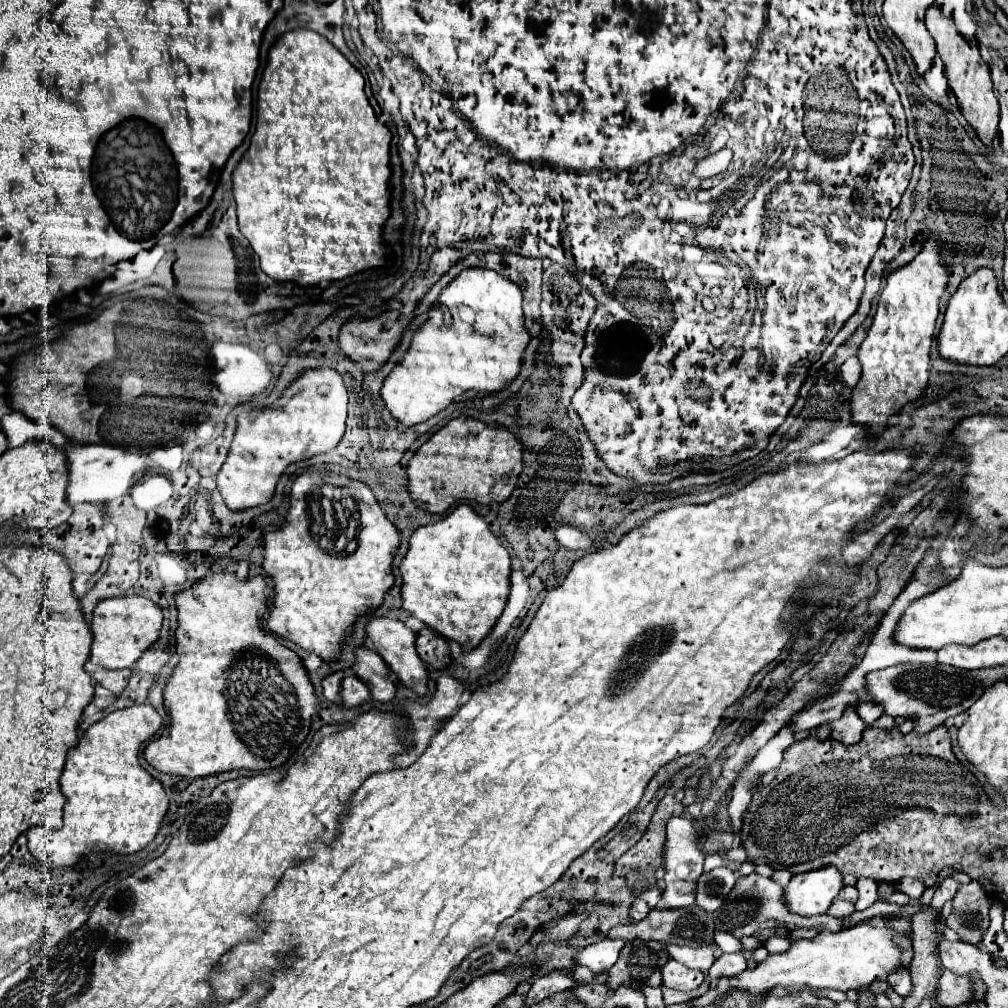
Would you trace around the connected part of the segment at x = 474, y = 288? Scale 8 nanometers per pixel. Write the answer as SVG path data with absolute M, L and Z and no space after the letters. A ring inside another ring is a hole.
M467 267L441 291L439 297L451 315L451 325L435 327L431 321L425 321L415 331L403 359L393 367L381 385L381 399L385 401L387 409L397 421L409 427L427 421L443 411L449 403L483 397L485 393L507 387L507 383L517 377L523 351L529 343L529 333L523 325L521 289L507 277L485 267Z

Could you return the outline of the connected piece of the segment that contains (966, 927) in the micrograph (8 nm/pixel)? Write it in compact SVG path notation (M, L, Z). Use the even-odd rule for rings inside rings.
M979 881L961 885L953 899L953 915L947 917L947 927L951 927L963 941L973 945L979 943L989 927L989 905L991 897L983 891Z

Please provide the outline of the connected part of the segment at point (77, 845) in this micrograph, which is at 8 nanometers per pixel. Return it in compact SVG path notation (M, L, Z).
M151 703L113 711L93 723L75 747L67 751L67 763L59 779L67 797L63 811L63 827L51 831L47 827L29 827L29 851L51 867L69 867L89 851L111 851L129 855L141 851L159 831L169 801L163 785L139 765L141 745L157 733L161 717Z

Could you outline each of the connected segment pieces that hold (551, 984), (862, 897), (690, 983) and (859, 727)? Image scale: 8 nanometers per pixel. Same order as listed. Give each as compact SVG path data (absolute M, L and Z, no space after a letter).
M551 971L543 977L537 977L527 993L527 999L525 1003L527 1005L535 1005L543 999L547 999L547 995L553 995L553 993L561 993L565 989L573 989L575 987L575 981L567 975L567 971Z
M859 877L857 879L857 889L859 889L859 899L855 903L857 911L863 911L867 907L871 907L878 899L878 883L869 877Z
M669 959L661 967L661 975L663 975L663 985L669 989L677 989L677 991L695 991L705 979L703 971L689 969L675 959Z
M847 707L847 711L843 711L839 719L829 721L829 727L831 727L831 739L837 739L845 745L853 745L861 741L861 733L867 725L859 719L853 707Z

